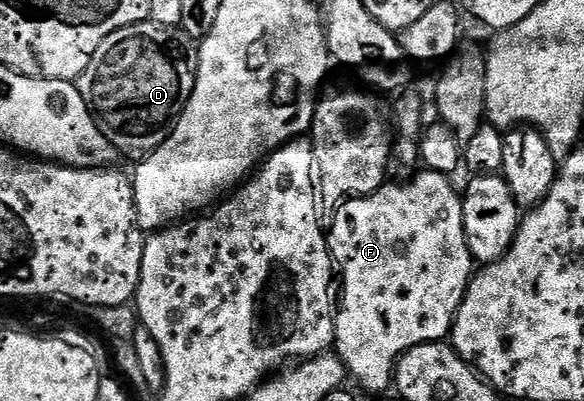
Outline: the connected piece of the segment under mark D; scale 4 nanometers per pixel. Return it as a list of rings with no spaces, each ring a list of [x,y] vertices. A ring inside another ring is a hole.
[[[149,20],[112,32],[90,57],[88,68],[76,80],[88,112],[100,132],[118,151],[122,142],[168,140],[194,91],[198,75],[198,46],[181,29],[158,26]]]

